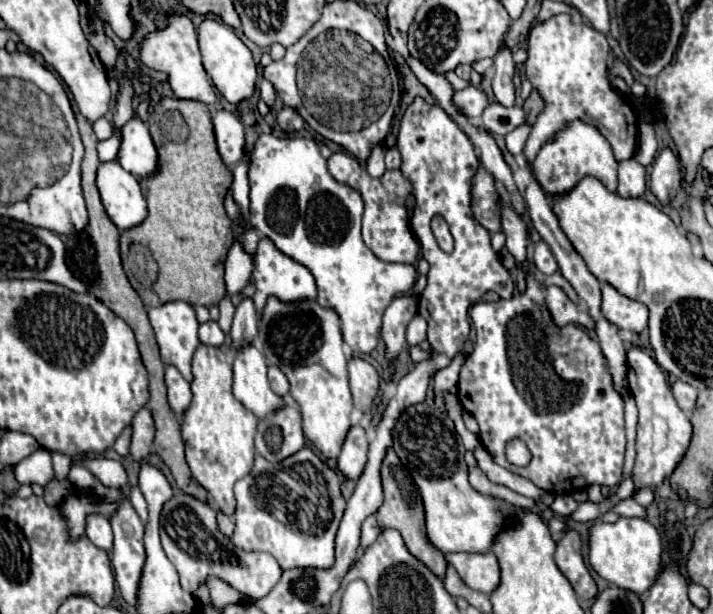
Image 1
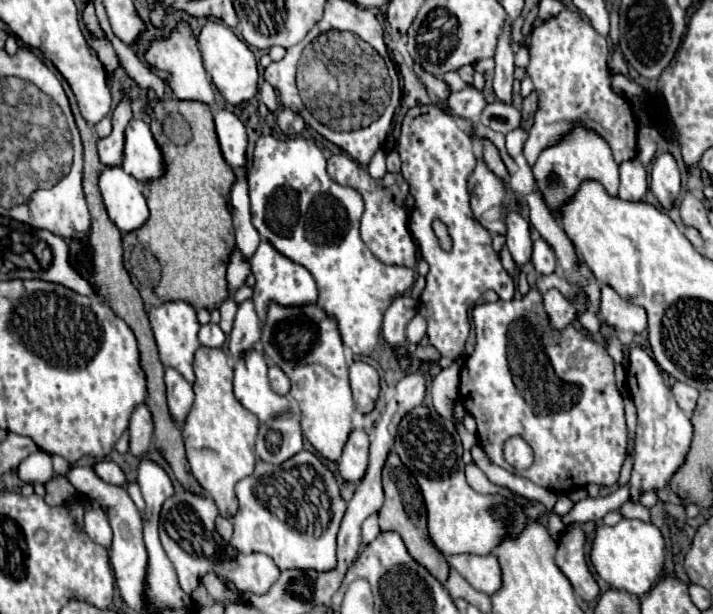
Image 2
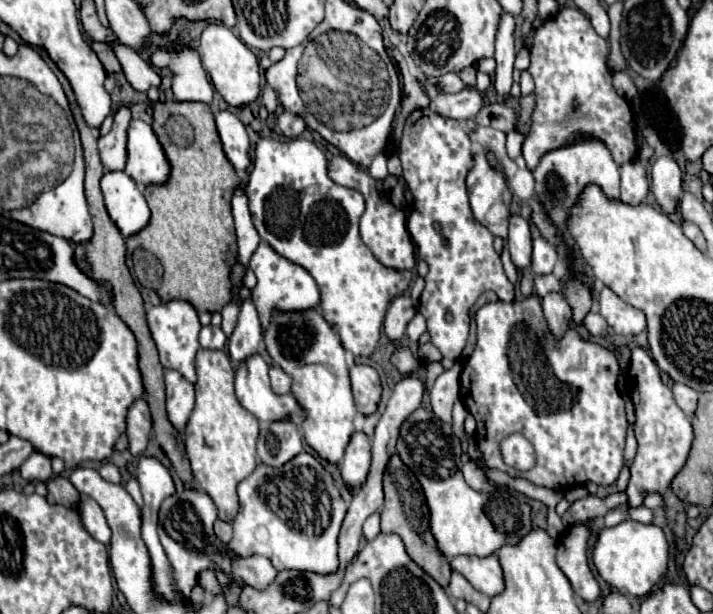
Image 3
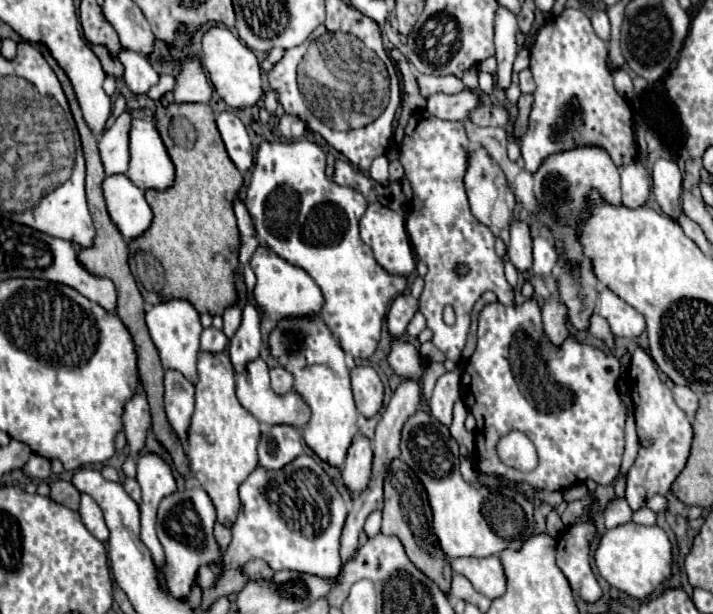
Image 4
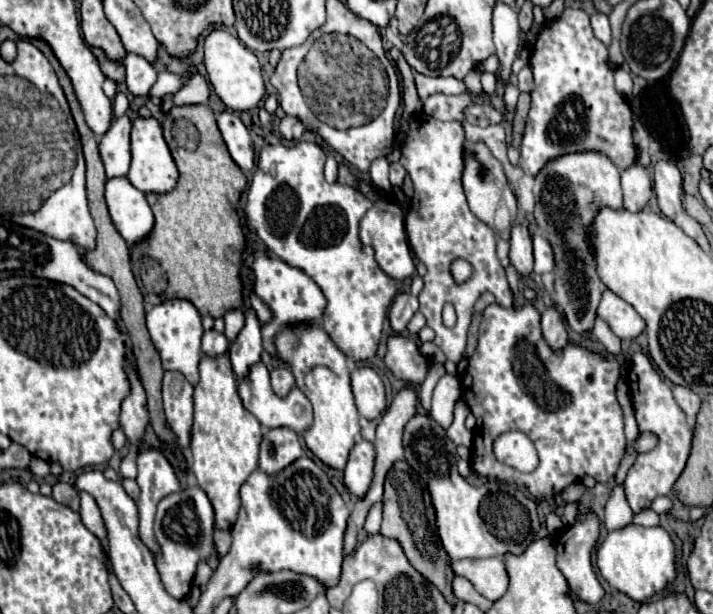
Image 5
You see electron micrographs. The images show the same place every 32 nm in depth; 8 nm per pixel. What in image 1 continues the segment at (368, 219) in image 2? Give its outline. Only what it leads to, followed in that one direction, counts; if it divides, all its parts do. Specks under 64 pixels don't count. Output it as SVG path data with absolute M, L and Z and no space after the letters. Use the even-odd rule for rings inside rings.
M336 152L328 158L328 170L330 174L350 188L358 190L364 200L364 218L362 218L362 238L366 246L384 262L408 262L414 264L418 260L420 244L414 238L410 230L410 220L406 212L406 198L412 194L412 182L404 178L400 170L386 170L384 176L372 178L368 172L360 166L356 158L352 158L348 152Z

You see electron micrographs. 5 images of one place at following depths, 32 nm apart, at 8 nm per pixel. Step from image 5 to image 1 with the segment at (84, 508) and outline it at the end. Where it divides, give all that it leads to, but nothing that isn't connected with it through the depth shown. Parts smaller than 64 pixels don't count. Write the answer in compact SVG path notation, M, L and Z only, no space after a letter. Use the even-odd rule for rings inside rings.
M92 514L92 516L88 516L86 522L88 522L88 524L86 524L86 536L88 536L88 540L90 540L94 546L98 546L98 548L102 548L102 550L106 550L106 552L112 552L114 536L112 536L110 520L104 518L104 516Z

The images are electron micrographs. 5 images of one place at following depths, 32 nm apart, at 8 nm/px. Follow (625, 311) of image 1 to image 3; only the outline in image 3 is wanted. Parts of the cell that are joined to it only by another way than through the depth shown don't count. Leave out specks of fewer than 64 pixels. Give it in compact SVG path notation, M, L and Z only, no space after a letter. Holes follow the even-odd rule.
M608 286L600 290L598 312L606 318L614 334L640 334L646 328L646 316L642 310L624 302Z

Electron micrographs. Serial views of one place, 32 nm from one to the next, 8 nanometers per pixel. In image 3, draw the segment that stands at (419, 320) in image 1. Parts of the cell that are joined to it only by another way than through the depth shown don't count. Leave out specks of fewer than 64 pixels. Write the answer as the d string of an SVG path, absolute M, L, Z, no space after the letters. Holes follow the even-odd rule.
M416 314L416 316L410 320L410 324L408 324L406 336L408 336L408 340L410 340L412 344L416 344L418 338L420 338L424 332L426 332L426 320L424 320L422 314Z

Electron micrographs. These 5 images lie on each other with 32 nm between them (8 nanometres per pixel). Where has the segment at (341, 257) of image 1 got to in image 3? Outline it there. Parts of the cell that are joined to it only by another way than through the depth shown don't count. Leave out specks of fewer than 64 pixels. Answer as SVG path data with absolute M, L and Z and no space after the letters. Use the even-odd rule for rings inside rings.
M260 138L254 150L254 164L250 170L246 194L248 194L252 222L260 238L266 240L280 256L306 268L310 276L316 280L322 294L320 310L324 318L338 332L342 346L350 350L354 356L370 356L380 340L384 312L388 310L392 298L400 296L410 286L412 272L396 270L380 264L370 252L370 248L362 242L358 234L358 222L364 212L362 194L332 182L326 172L324 152L314 142L304 138L294 138L286 142Z

